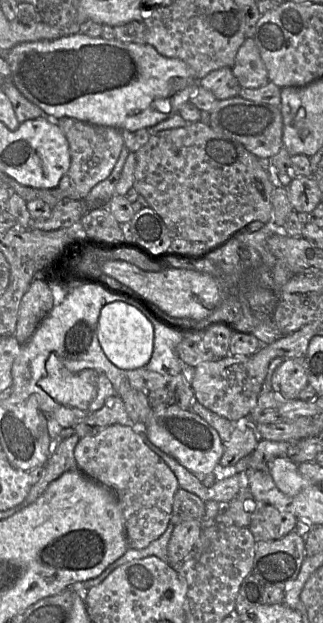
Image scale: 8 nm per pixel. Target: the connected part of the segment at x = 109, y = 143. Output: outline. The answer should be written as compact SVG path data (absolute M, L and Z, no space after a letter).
M70 117L59 119L59 126L69 143L71 163L57 189L65 199L85 199L99 182L105 180L111 174L115 167L124 147L121 130L94 125Z

